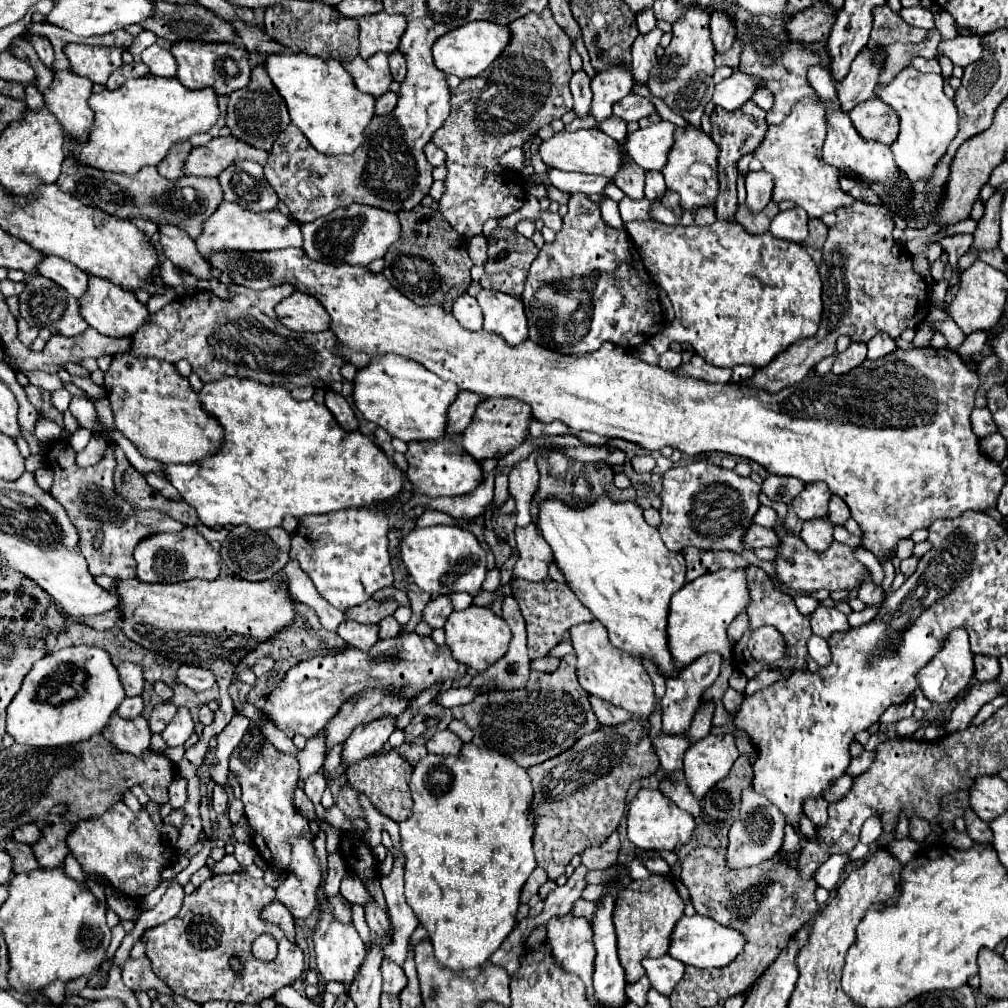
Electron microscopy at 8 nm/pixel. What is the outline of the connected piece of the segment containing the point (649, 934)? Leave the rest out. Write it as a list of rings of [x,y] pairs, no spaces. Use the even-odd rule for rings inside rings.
[[[652,875],[650,879],[630,881],[626,891],[618,895],[614,907],[614,927],[618,937],[618,957],[626,971],[626,981],[636,983],[644,977],[642,959],[654,955],[666,955],[672,943],[672,931],[684,915],[684,901],[680,899],[674,883],[666,877]]]

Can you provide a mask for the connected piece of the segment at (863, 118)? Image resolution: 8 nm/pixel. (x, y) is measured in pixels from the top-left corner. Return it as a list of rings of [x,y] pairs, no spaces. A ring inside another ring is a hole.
[[[868,99],[854,107],[848,115],[864,139],[876,139],[878,143],[888,145],[896,141],[896,135],[900,131],[900,117],[882,99]]]

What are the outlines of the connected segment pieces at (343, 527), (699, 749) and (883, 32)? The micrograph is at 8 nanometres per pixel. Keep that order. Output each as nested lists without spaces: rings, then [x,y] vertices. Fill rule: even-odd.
[[[364,507],[304,517],[290,537],[290,557],[300,561],[302,571],[312,579],[320,595],[340,611],[362,605],[376,591],[394,585],[394,573],[388,555],[388,515],[384,511],[372,511]]]
[[[732,733],[708,735],[694,743],[686,751],[684,775],[690,791],[696,799],[702,799],[708,789],[712,789],[738,759],[738,749]]]
[[[878,7],[874,11],[874,29],[870,35],[872,45],[888,47],[892,43],[922,43],[926,41],[928,31],[914,29],[904,19],[900,19],[898,13],[894,13],[890,7]]]

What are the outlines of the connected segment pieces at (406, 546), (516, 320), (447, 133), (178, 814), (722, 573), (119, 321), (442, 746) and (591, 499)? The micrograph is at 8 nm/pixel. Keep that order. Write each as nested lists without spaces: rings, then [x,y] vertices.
[[[416,527],[402,539],[402,559],[412,577],[412,581],[432,597],[450,595],[458,591],[466,591],[476,597],[482,593],[482,583],[486,579],[486,551],[464,527]]]
[[[482,291],[476,299],[484,313],[486,331],[500,335],[510,345],[518,345],[528,339],[528,319],[520,297],[500,291]]]
[[[546,7],[542,13],[526,13],[524,17],[512,21],[508,27],[512,27],[512,47],[508,47],[508,51],[504,51],[504,55],[500,55],[500,59],[496,59],[496,63],[488,67],[488,71],[482,71],[476,77],[468,77],[452,89],[450,117],[432,137],[432,141],[442,151],[446,151],[448,167],[446,191],[438,203],[438,209],[452,225],[452,229],[456,229],[456,233],[466,239],[482,235],[482,225],[488,219],[500,219],[524,205],[526,183],[522,179],[522,173],[502,167],[498,159],[506,151],[522,147],[530,137],[538,133],[540,127],[548,125],[552,119],[560,119],[572,109],[572,93],[568,87],[570,77],[574,75],[574,71],[570,69],[572,41],[556,23],[552,9]]]
[[[172,809],[172,813],[162,819],[164,825],[172,825],[172,827],[176,827],[176,829],[182,829],[184,821],[186,821],[186,815],[184,815],[182,809]]]
[[[748,567],[718,569],[714,573],[704,573],[698,579],[686,583],[680,591],[672,595],[670,617],[668,617],[668,639],[672,655],[676,655],[680,667],[684,667],[692,659],[708,651],[720,653],[728,661],[732,659],[732,643],[728,641],[726,629],[752,599],[746,571]]]
[[[102,277],[88,279],[88,291],[84,299],[80,299],[80,313],[90,327],[108,337],[132,337],[150,319],[148,307],[138,301],[134,291],[124,291],[120,285],[114,285]]]
[[[438,731],[438,733],[434,733],[430,739],[428,739],[428,743],[426,743],[426,749],[430,751],[430,753],[434,753],[434,755],[460,755],[460,751],[462,751],[462,741],[452,733],[452,731]]]
[[[548,453],[540,455],[536,459],[538,469],[540,469],[540,485],[538,491],[530,503],[530,513],[532,513],[532,523],[538,523],[538,511],[540,505],[548,499],[560,499],[562,503],[582,509],[588,507],[590,503],[596,503],[602,495],[608,495],[612,501],[634,501],[636,493],[634,489],[618,489],[612,481],[614,473],[610,467],[604,467],[600,463],[580,463],[580,461],[570,461],[562,453]]]

